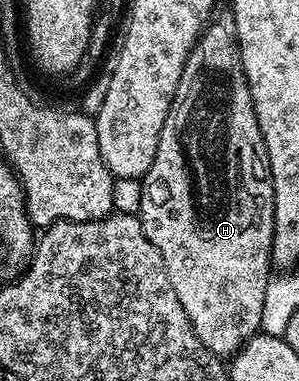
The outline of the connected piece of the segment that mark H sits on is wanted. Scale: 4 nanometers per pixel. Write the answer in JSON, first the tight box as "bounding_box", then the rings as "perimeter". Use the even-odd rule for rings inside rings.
{"bounding_box":[137,16,275,359],"perimeter":[[[216,16],[208,24],[203,34],[199,36],[198,43],[191,49],[189,59],[185,59],[185,67],[181,71],[181,79],[177,83],[177,91],[173,95],[173,103],[169,107],[169,115],[165,115],[165,127],[161,127],[157,155],[153,159],[149,171],[141,179],[143,183],[141,207],[137,216],[149,243],[153,243],[153,247],[157,247],[157,251],[165,263],[169,283],[173,283],[173,291],[177,291],[177,299],[181,299],[181,307],[185,307],[185,315],[189,315],[197,339],[201,339],[201,343],[205,343],[205,347],[209,347],[209,351],[213,351],[217,356],[230,359],[239,352],[239,348],[249,338],[261,330],[265,291],[273,276],[271,248],[275,238],[275,188],[271,178],[265,139],[261,135],[261,127],[257,123],[257,111],[253,107],[253,99],[249,95],[249,83],[245,79],[245,67],[241,63],[239,40],[235,34],[235,19],[234,16],[226,16]]]}

